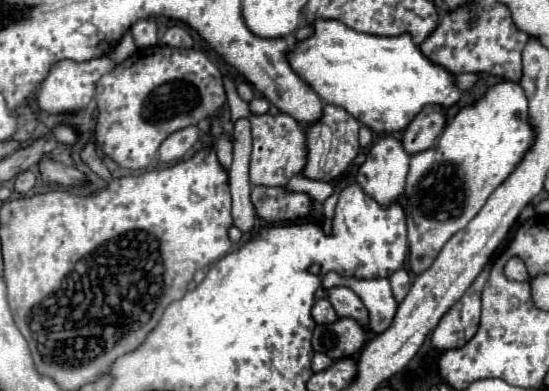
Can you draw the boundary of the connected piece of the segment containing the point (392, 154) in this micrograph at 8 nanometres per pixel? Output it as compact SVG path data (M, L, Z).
M382 137L374 141L366 153L366 161L356 173L356 181L380 205L394 203L406 183L410 155L396 137Z

